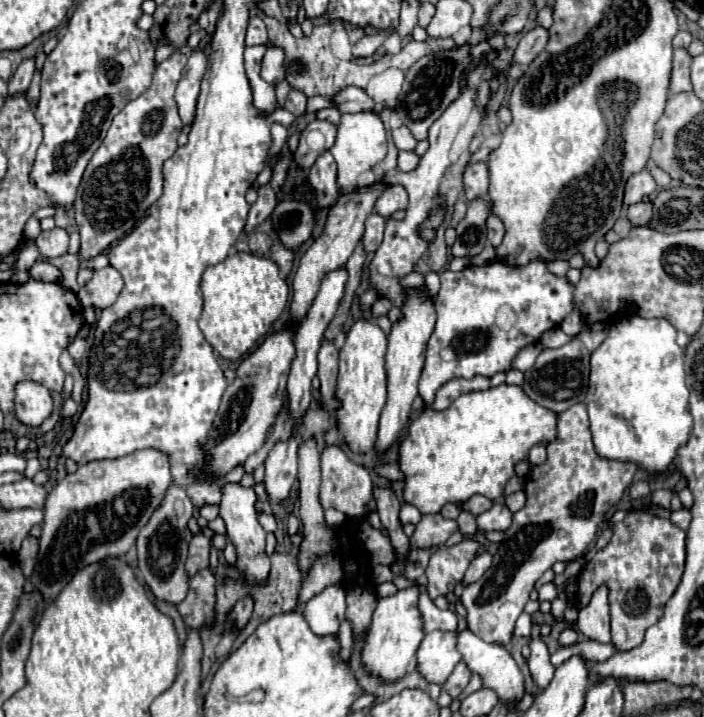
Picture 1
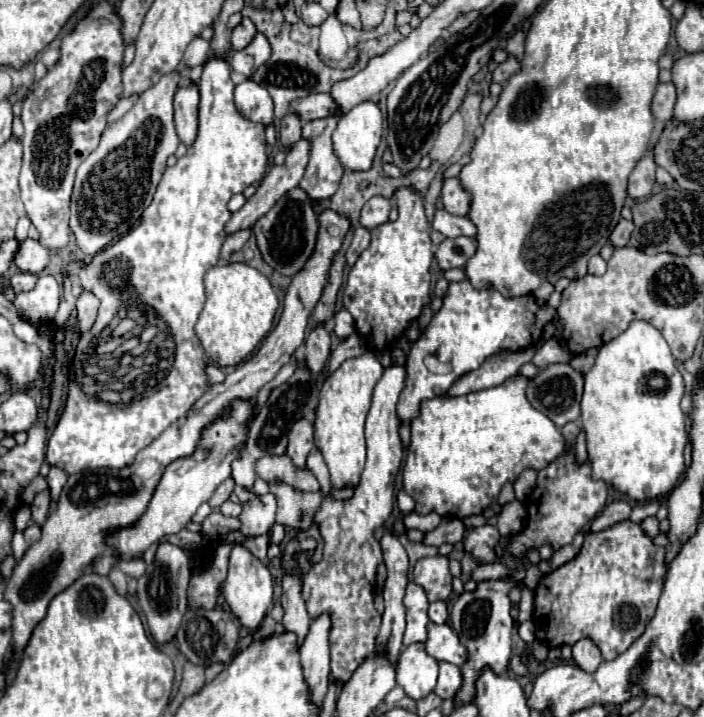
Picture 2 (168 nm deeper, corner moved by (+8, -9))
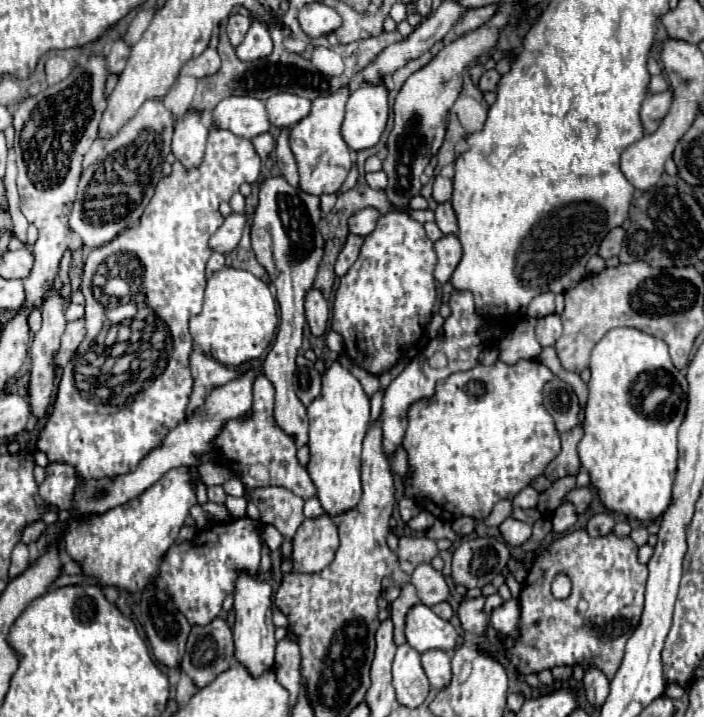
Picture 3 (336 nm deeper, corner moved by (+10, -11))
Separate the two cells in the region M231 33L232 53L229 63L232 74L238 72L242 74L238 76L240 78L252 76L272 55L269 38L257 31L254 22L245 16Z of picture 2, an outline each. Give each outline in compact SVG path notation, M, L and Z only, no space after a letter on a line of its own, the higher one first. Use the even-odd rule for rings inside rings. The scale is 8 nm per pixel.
M243 17L242 22L231 31L231 49L232 51L243 50L250 44L257 34L257 27L248 17Z
M257 31L256 36L243 50L232 51L229 63L232 74L236 72L240 78L252 76L260 66L265 65L272 55L269 38Z

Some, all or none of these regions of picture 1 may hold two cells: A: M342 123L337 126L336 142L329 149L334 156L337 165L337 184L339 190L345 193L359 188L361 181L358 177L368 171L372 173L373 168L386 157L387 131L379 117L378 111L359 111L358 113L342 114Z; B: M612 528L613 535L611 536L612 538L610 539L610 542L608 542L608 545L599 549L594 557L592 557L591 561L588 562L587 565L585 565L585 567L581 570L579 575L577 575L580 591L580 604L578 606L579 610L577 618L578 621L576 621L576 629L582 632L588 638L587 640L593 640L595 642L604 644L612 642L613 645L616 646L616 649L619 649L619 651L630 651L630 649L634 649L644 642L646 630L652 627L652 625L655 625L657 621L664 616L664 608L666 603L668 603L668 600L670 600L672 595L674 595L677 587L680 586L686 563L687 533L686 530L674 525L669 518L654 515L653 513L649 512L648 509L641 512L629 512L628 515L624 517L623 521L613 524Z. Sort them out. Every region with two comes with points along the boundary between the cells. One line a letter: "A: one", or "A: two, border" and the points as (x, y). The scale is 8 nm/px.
A: one
B: two, border (579, 608), (589, 601), (591, 593), (600, 584), (607, 586), (611, 641)

